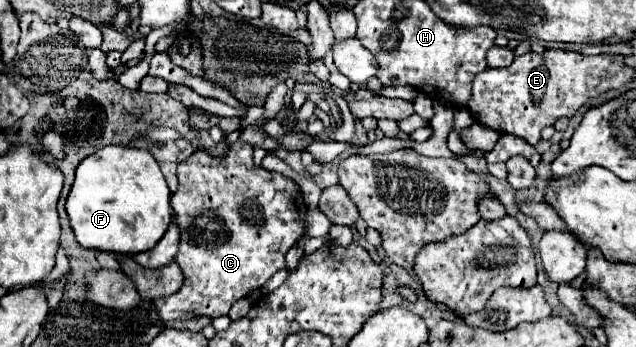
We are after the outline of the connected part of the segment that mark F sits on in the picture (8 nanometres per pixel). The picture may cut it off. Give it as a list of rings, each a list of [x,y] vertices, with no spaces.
[[[104,146],[76,168],[76,180],[66,198],[66,212],[82,246],[116,254],[138,254],[154,248],[170,226],[170,188],[150,152]]]

